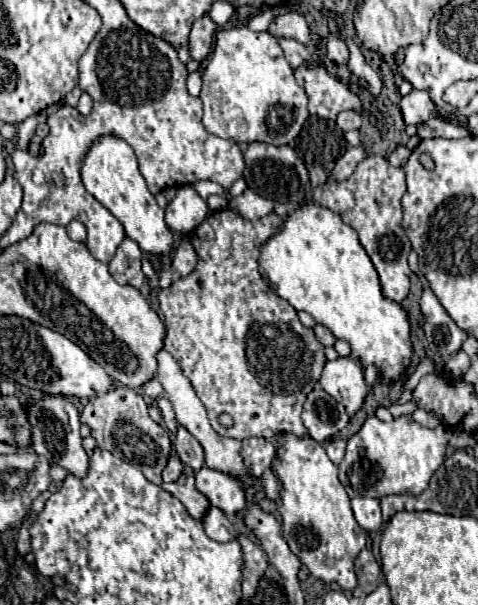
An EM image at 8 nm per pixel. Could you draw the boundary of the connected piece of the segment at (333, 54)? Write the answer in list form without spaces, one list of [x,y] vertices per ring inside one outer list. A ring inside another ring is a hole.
[[[329,33],[325,39],[325,47],[327,47],[327,57],[331,61],[335,61],[335,63],[347,63],[349,61],[349,49],[339,35]]]

